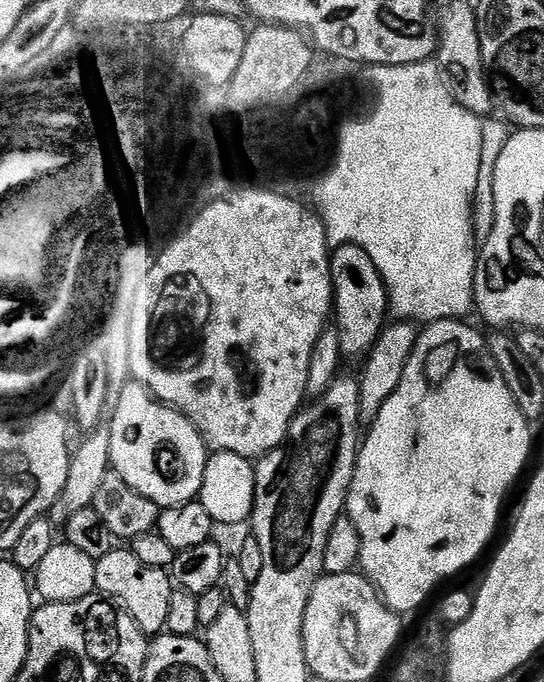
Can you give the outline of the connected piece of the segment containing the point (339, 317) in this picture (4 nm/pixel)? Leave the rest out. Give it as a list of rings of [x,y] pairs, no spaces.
[[[338,244],[331,249],[330,255],[330,274],[334,289],[334,326],[342,342],[342,354],[345,358],[367,357],[368,351],[384,331],[390,316],[388,288],[382,282],[382,274],[378,274],[378,266],[374,266],[374,258],[370,258],[370,254],[362,250],[362,246]]]

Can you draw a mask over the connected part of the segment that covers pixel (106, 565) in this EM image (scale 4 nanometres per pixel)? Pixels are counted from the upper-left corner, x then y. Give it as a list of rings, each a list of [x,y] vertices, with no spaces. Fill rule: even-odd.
[[[114,546],[110,554],[96,561],[96,592],[125,608],[130,618],[134,618],[134,622],[149,638],[155,638],[167,629],[166,617],[170,615],[170,598],[173,591],[171,575],[163,568],[146,566],[146,562],[141,562],[131,547]]]

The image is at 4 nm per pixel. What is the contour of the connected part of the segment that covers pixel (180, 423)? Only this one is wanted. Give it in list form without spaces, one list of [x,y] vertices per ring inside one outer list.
[[[129,382],[121,391],[120,396],[115,397],[114,406],[116,409],[111,409],[110,418],[110,460],[111,467],[124,479],[126,486],[134,486],[134,490],[138,490],[138,494],[142,494],[146,498],[150,498],[150,502],[154,502],[161,510],[166,508],[173,508],[174,506],[182,506],[183,504],[193,503],[199,497],[202,490],[202,478],[206,474],[206,466],[208,465],[208,457],[210,450],[204,445],[203,438],[198,434],[198,430],[191,424],[190,421],[184,416],[184,413],[167,405],[161,404],[147,388],[142,387],[141,384]]]

